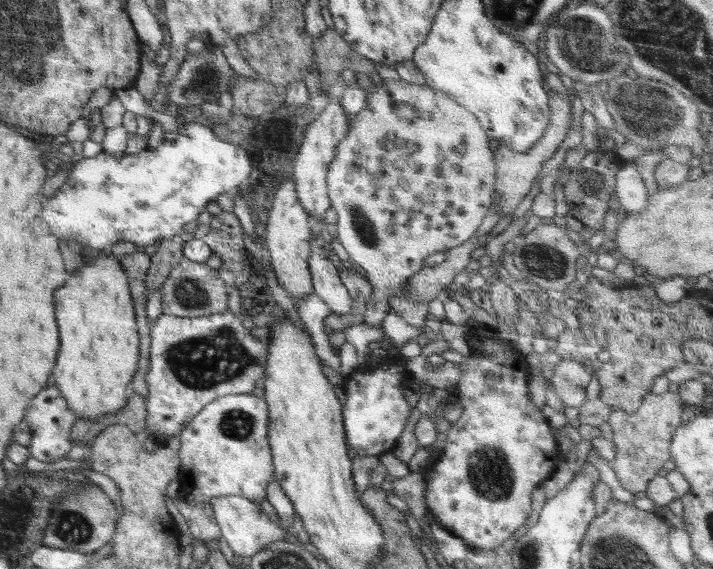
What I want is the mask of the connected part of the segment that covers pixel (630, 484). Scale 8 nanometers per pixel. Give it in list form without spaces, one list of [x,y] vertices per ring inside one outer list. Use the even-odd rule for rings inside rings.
[[[666,392],[659,396],[650,393],[638,411],[624,412],[622,408],[612,408],[610,412],[610,441],[617,449],[612,468],[620,485],[628,492],[636,493],[646,490],[649,483],[658,476],[666,461],[670,461],[669,447],[675,431],[681,426],[681,400],[676,392]]]

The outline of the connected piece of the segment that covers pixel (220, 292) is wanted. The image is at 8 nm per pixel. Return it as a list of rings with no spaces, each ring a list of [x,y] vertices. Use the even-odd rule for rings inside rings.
[[[182,257],[180,262],[169,271],[162,288],[162,313],[182,318],[200,318],[228,308],[228,285],[218,277],[216,269],[206,263],[194,262]]]

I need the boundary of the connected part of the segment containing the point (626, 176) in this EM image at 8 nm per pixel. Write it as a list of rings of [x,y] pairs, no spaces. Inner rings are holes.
[[[625,161],[615,179],[615,195],[618,197],[620,208],[626,213],[636,214],[648,207],[649,193],[634,162]]]

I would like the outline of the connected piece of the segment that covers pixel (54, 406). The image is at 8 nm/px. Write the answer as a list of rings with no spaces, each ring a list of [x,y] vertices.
[[[54,386],[42,390],[42,396],[34,400],[34,408],[30,408],[30,416],[26,416],[26,420],[30,422],[32,432],[32,441],[28,444],[32,457],[45,463],[66,459],[66,454],[72,447],[70,432],[78,418],[68,409],[67,403],[62,400],[60,392]]]

